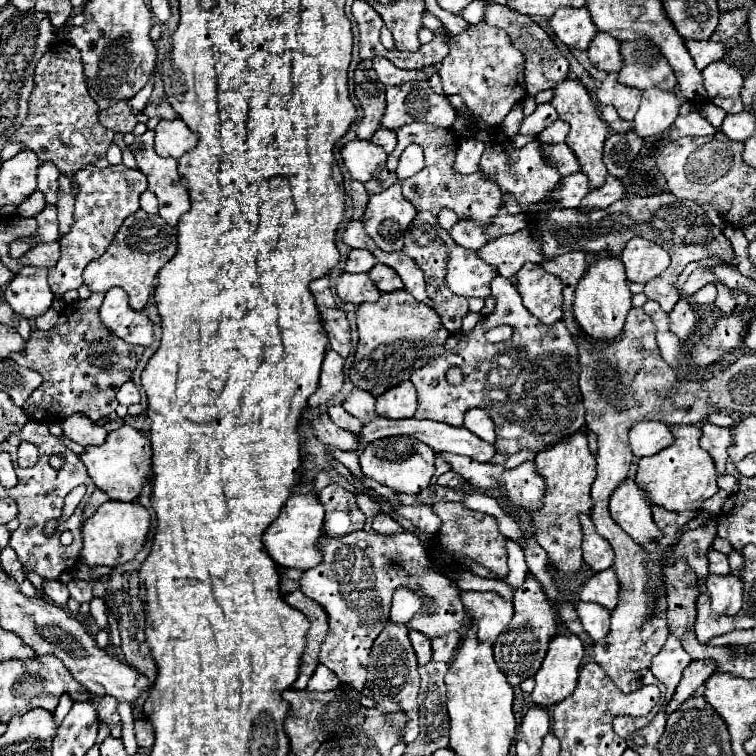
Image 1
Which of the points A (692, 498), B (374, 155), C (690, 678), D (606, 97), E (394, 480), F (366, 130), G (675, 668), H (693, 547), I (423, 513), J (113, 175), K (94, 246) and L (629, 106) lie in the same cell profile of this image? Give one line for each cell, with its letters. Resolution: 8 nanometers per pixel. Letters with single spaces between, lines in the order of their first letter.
A
B
C
D L
E
F
G
H
I
J K

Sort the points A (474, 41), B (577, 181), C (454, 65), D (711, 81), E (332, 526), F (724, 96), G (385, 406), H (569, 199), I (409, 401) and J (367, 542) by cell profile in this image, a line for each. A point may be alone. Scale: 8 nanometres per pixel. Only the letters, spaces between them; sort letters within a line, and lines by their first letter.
A C
B H
D F
E
G I
J

